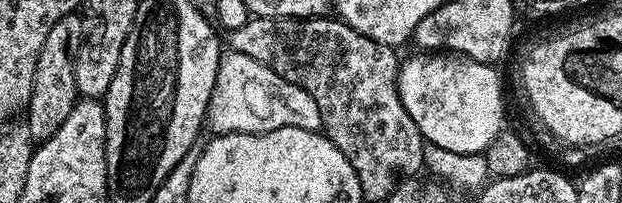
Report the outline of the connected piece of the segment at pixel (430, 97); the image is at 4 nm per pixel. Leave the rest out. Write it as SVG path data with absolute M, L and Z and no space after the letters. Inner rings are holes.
M418 52L415 58L410 58L401 63L398 67L398 95L404 104L404 108L408 108L408 116L412 116L412 120L416 120L416 128L420 128L423 139L432 145L438 145L442 149L448 149L449 152L462 154L481 154L492 144L492 140L497 134L501 134L504 129L502 123L502 82L498 79L498 74L493 65L485 62L477 62L475 58L465 56L451 56L446 52Z

